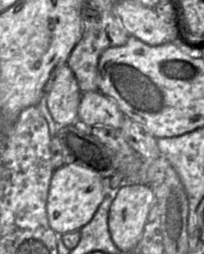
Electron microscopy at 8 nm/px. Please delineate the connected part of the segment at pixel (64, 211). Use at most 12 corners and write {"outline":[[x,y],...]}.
{"outline":[[77,165],[55,170],[47,217],[57,235],[80,231],[105,198]]}

